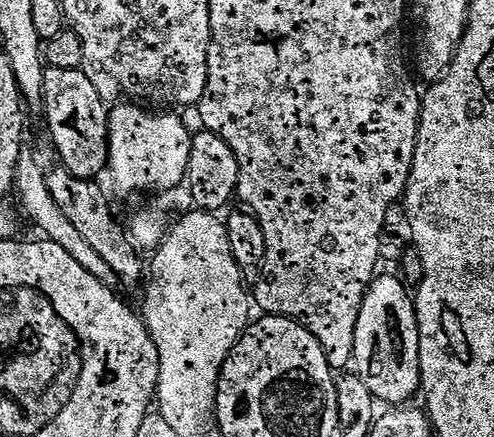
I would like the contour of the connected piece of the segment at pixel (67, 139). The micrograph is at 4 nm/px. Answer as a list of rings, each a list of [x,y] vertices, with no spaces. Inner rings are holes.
[[[56,70],[52,82],[57,86],[58,98],[56,106],[50,112],[50,130],[54,136],[57,157],[61,165],[78,179],[93,181],[99,179],[103,171],[106,172],[110,162],[110,111],[105,95],[97,88],[91,73],[78,70]]]

